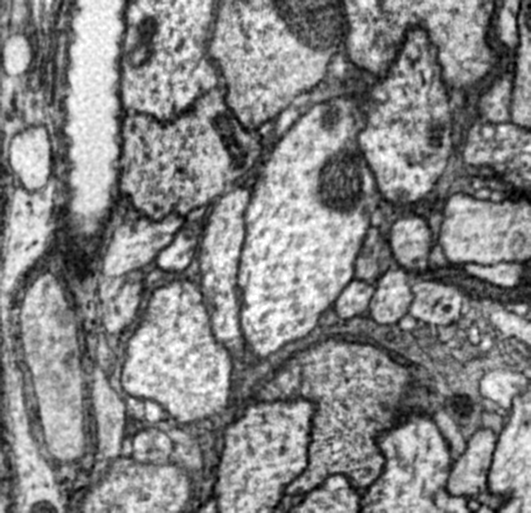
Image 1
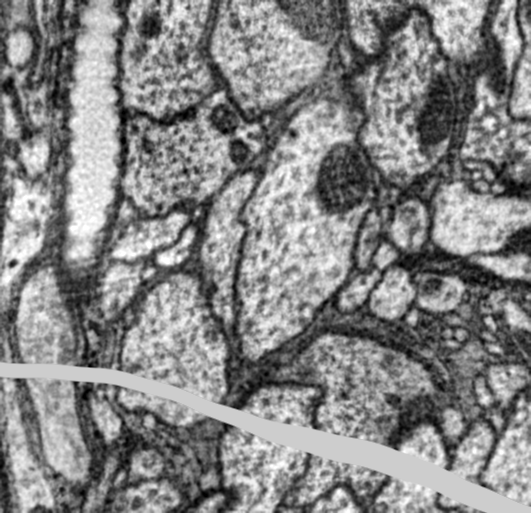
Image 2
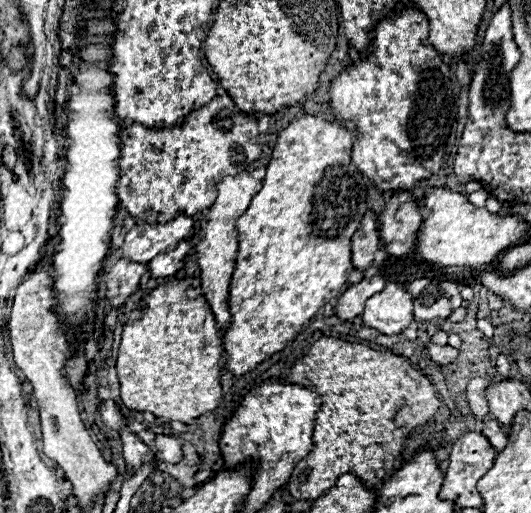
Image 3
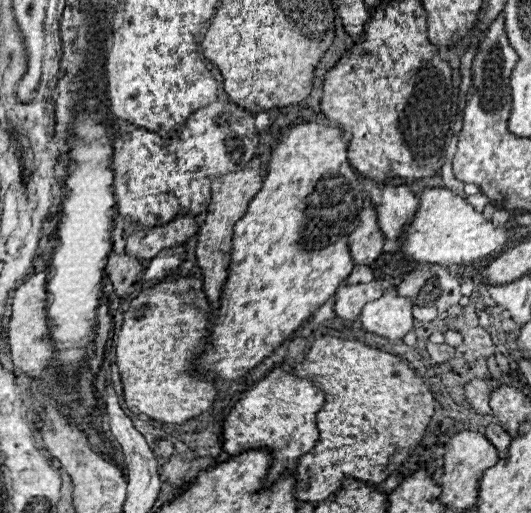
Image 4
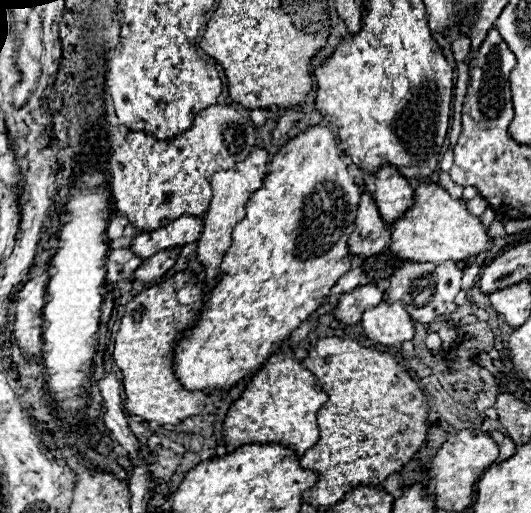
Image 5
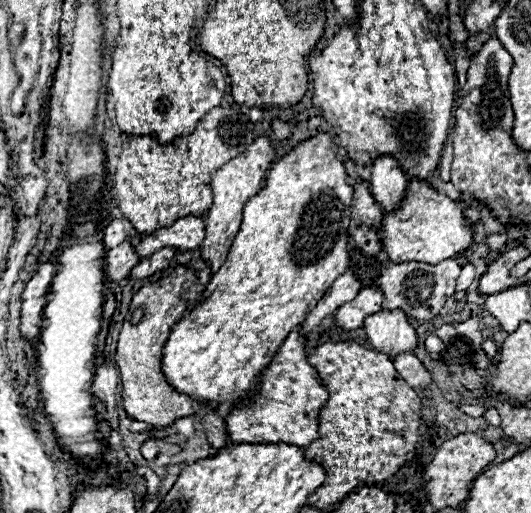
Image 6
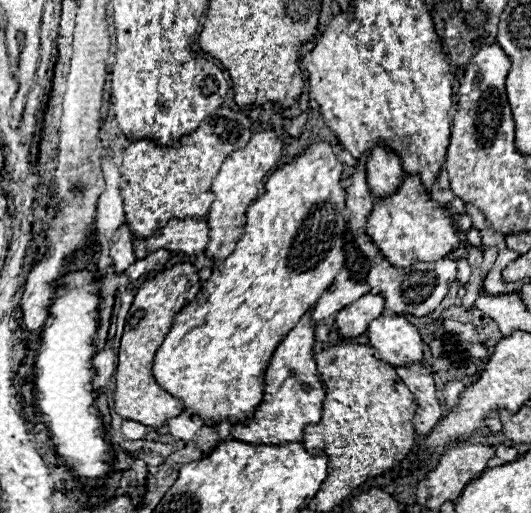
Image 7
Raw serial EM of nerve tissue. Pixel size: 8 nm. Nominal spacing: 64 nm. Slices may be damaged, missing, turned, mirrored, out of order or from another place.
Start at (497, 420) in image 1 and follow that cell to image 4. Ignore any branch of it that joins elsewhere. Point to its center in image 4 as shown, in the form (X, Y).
(497, 435)

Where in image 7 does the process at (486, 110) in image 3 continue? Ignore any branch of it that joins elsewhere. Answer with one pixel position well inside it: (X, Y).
(519, 195)

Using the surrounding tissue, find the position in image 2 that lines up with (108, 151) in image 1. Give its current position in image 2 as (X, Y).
(109, 146)

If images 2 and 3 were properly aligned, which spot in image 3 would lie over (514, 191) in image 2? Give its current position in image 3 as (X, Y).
(511, 202)

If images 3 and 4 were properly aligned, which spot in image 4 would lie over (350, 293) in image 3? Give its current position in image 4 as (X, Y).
(350, 293)

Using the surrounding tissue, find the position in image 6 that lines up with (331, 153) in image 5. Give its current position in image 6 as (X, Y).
(331, 153)

